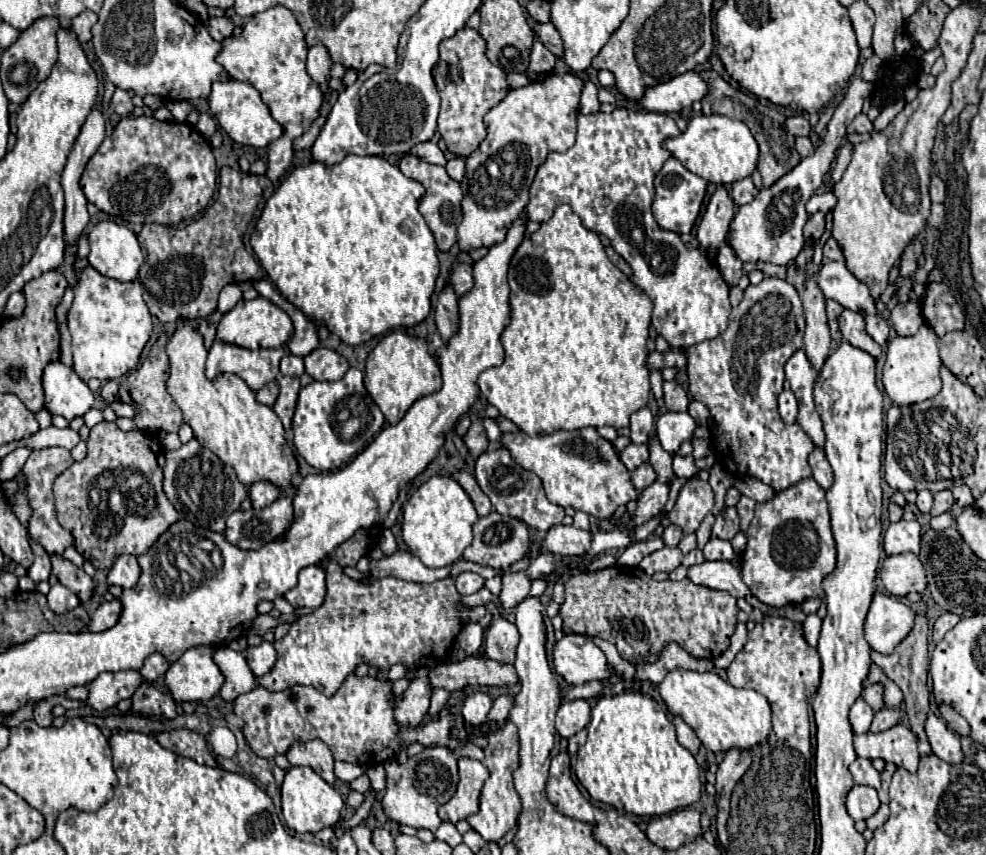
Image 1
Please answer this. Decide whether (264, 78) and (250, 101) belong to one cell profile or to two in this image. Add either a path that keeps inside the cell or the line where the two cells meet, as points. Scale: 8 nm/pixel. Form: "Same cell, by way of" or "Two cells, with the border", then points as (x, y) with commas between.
Two cells, with the border (229, 78), (250, 83), (254, 89), (257, 89), (262, 101), (268, 106), (270, 115), (282, 126), (282, 136), (272, 141), (267, 147)

